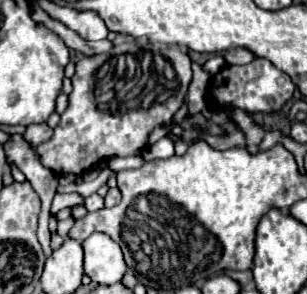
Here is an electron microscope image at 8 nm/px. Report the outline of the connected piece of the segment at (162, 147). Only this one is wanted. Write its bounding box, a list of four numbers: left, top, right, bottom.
[140,137,174,161]

